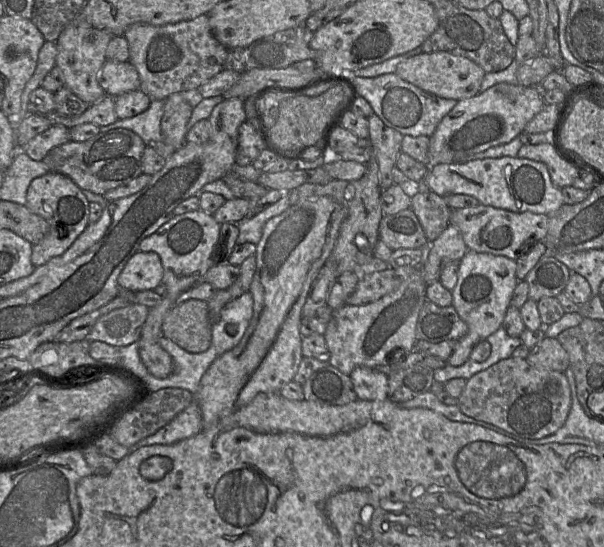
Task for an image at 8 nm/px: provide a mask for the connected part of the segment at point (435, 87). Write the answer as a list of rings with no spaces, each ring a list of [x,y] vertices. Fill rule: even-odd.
[[[434,52],[414,55],[399,63],[395,73],[403,80],[437,97],[463,100],[480,92],[485,71],[470,59],[449,52]]]

